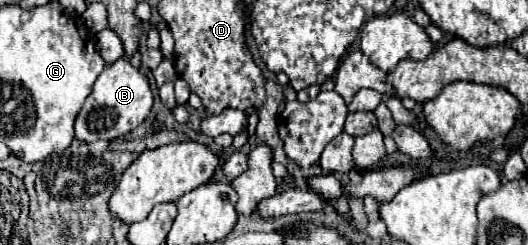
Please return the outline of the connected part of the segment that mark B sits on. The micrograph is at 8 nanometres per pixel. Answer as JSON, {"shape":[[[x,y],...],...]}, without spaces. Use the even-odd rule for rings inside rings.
{"shape":[[[119,58],[117,62],[105,66],[105,70],[97,76],[93,92],[75,120],[75,138],[83,142],[97,142],[123,136],[137,128],[149,116],[151,108],[153,92],[149,78],[139,68],[133,68],[127,58]]]}

